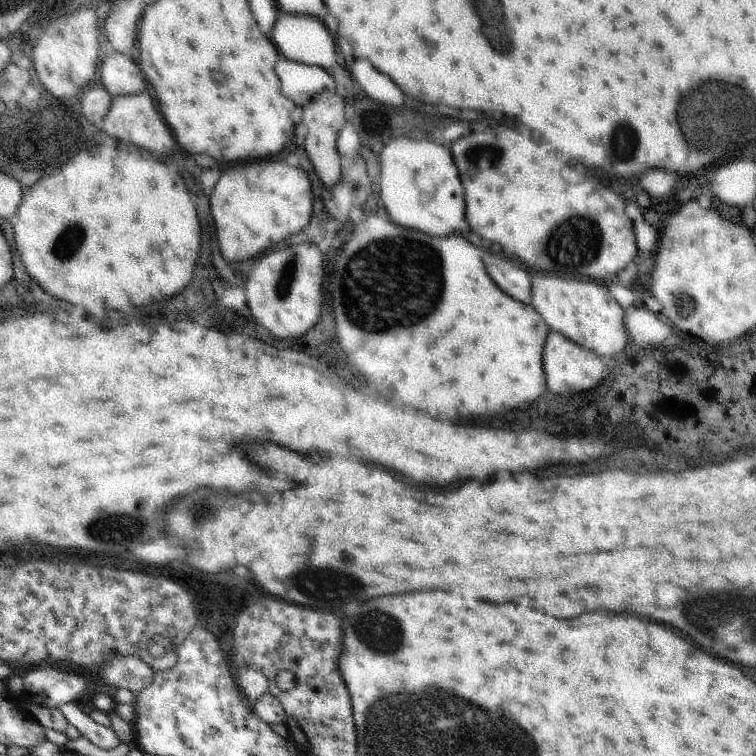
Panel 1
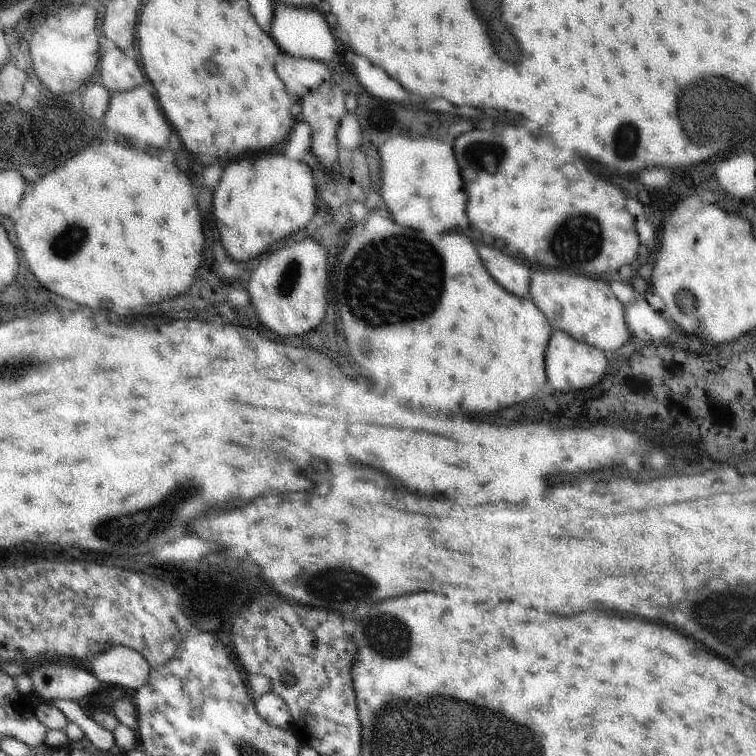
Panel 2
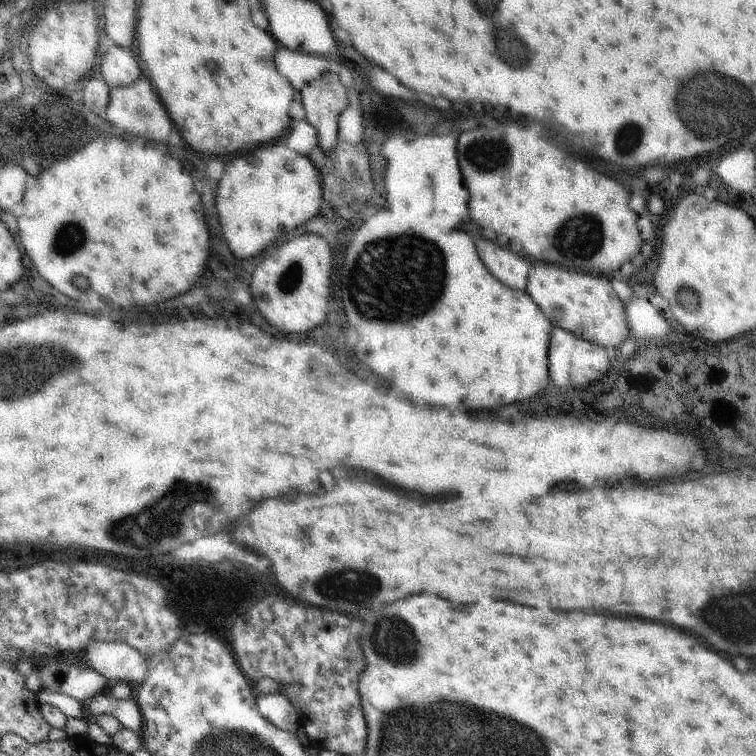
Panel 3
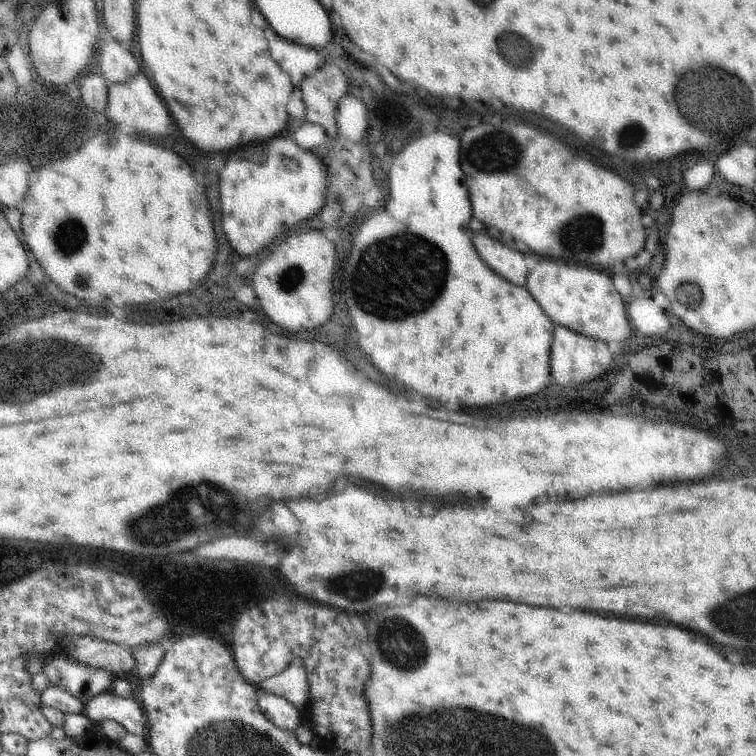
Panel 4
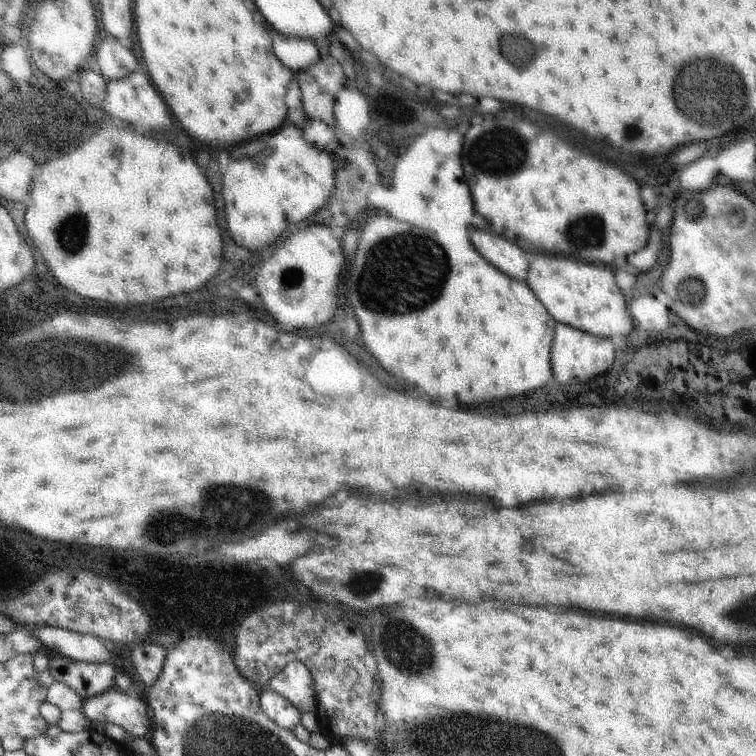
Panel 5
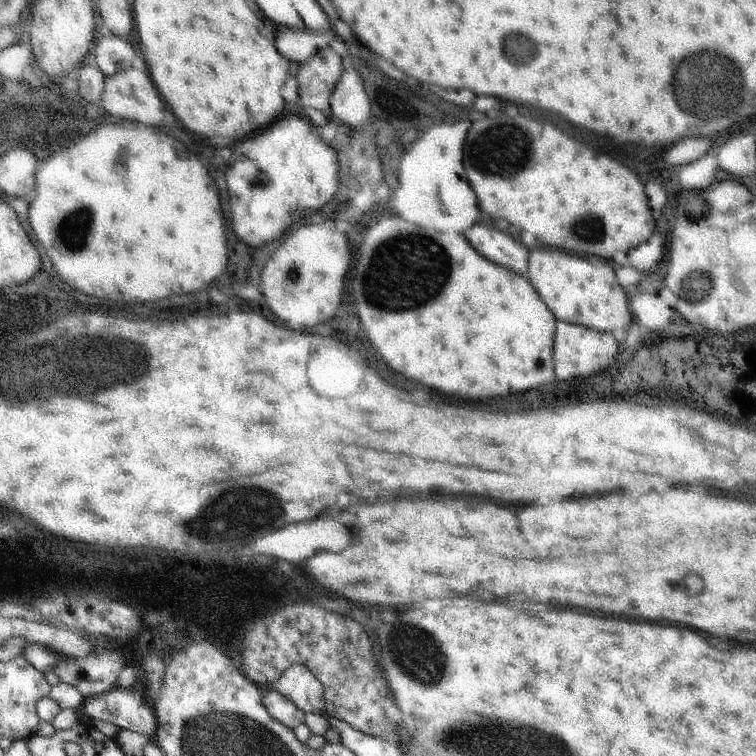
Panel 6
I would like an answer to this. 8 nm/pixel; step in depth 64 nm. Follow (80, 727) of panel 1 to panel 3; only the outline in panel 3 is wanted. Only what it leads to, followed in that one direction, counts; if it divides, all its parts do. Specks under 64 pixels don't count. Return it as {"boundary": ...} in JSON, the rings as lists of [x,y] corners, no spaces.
{"boundary":[[[47,690],[45,692],[41,692],[41,694],[37,694],[39,696],[39,704],[53,704],[53,706],[57,706],[69,720],[73,718],[73,720],[83,720],[85,722],[85,728],[87,728],[87,738],[91,740],[91,742],[95,742],[95,744],[99,744],[99,746],[109,746],[111,744],[111,736],[101,728],[101,726],[97,726],[97,724],[89,724],[85,718],[83,718],[83,714],[81,714],[81,704],[75,700],[75,698],[71,698],[71,696],[67,696],[67,694],[47,694]]]}

